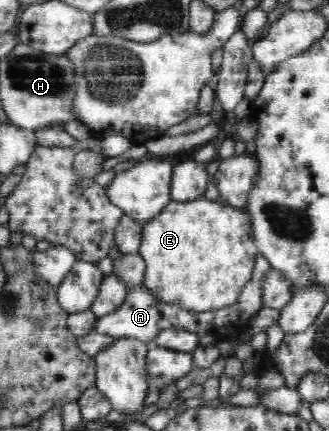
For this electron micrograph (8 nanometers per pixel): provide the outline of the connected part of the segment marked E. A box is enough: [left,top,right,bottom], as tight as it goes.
[140,199,261,312]

